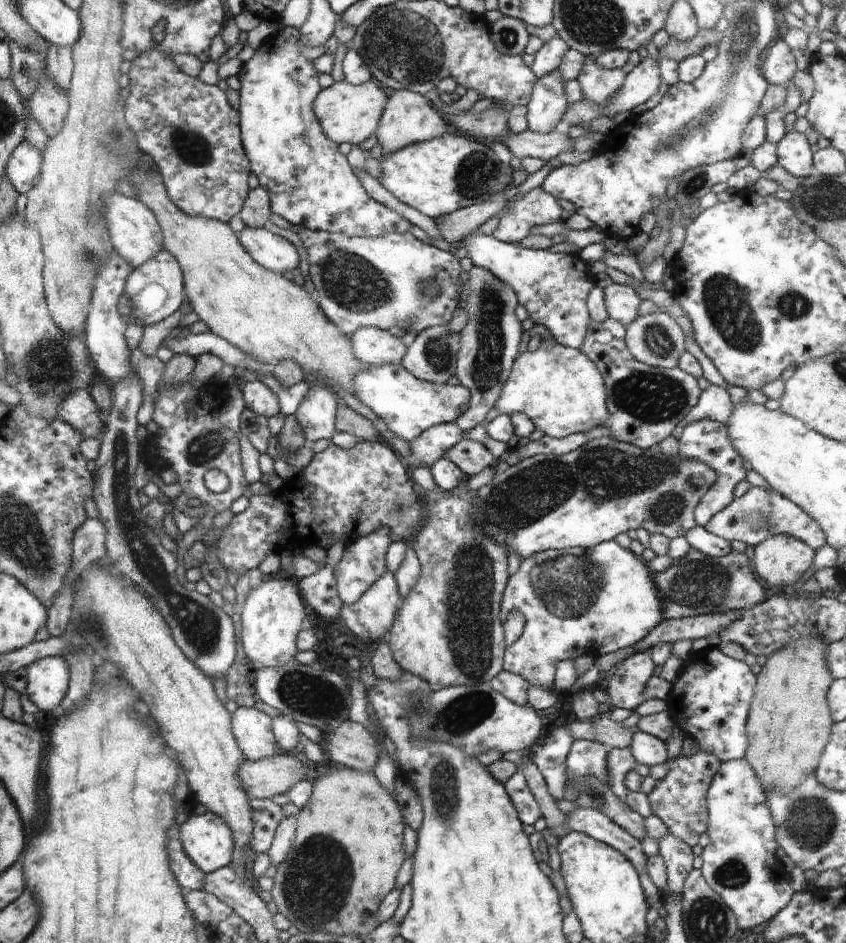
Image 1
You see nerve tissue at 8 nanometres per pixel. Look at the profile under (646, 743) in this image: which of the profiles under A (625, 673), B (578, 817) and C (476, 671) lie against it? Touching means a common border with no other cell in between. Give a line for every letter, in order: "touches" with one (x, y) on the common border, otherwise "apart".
A: apart
B: apart
C: apart

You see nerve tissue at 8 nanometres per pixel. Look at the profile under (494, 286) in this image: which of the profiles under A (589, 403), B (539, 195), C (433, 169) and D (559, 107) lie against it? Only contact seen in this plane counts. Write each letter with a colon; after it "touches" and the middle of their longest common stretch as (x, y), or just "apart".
A: touches (506, 379)
B: apart
C: apart
D: apart

